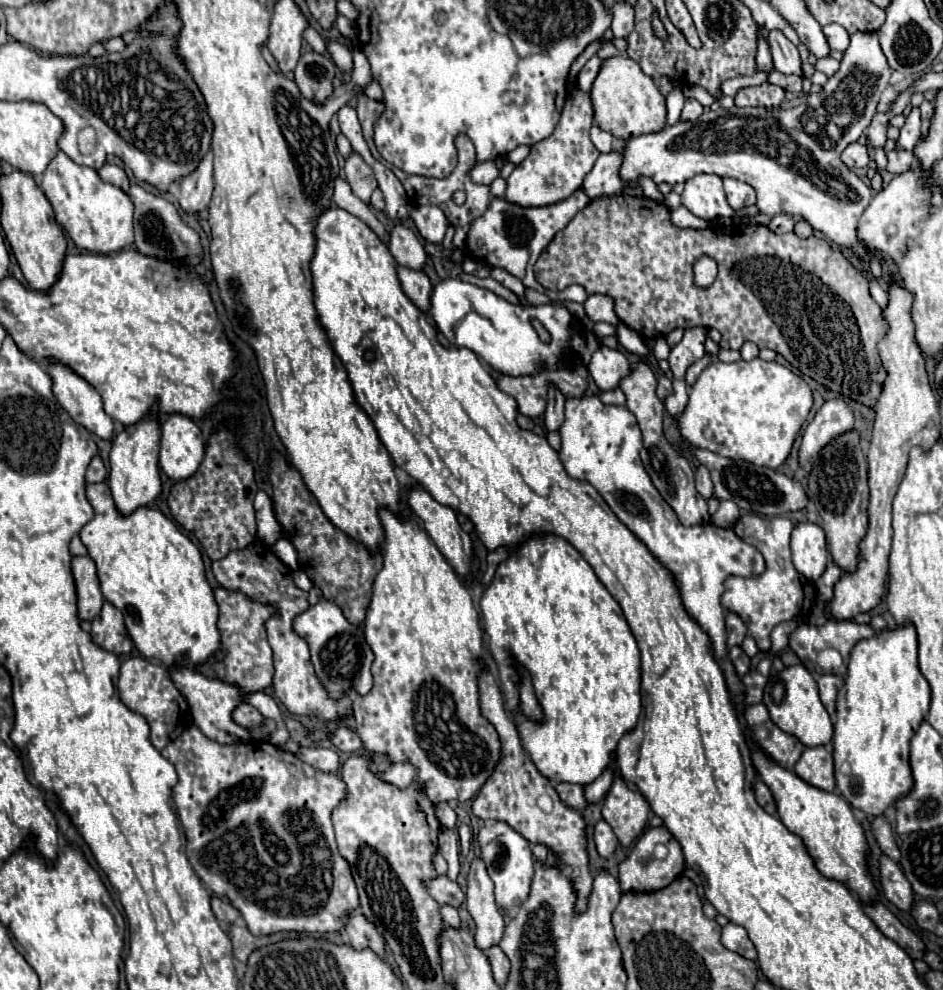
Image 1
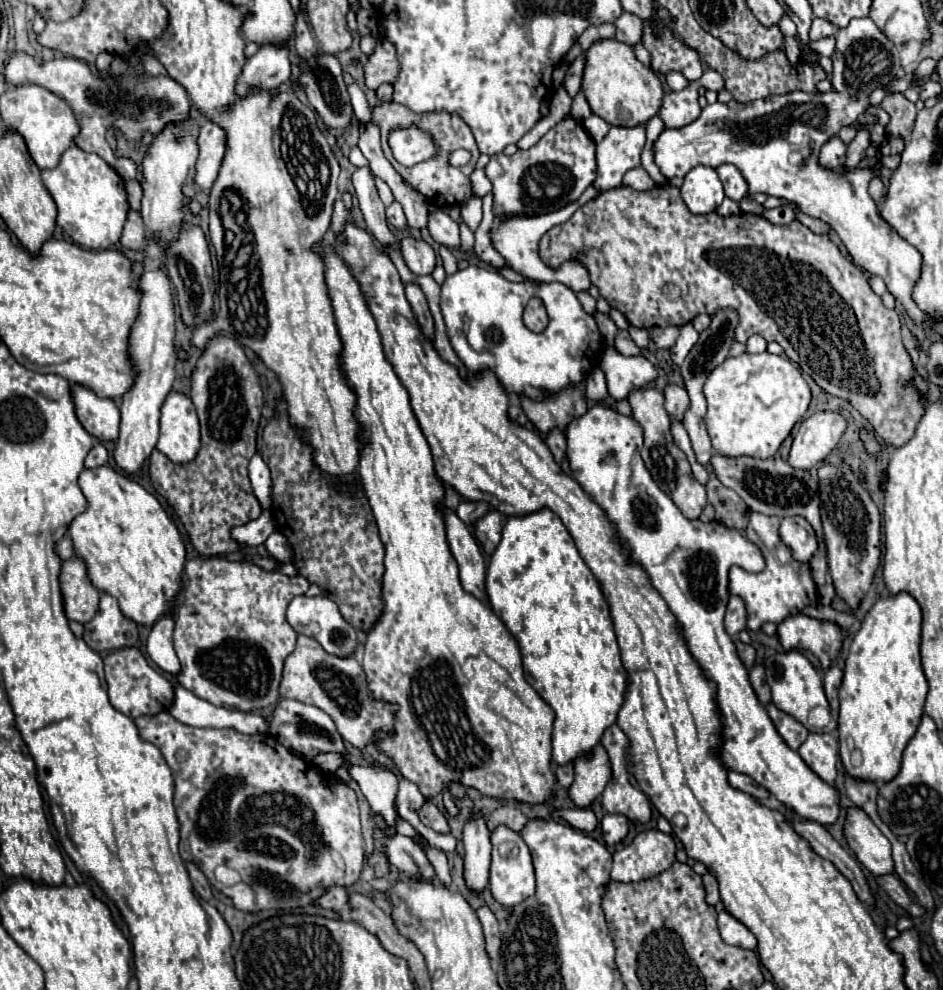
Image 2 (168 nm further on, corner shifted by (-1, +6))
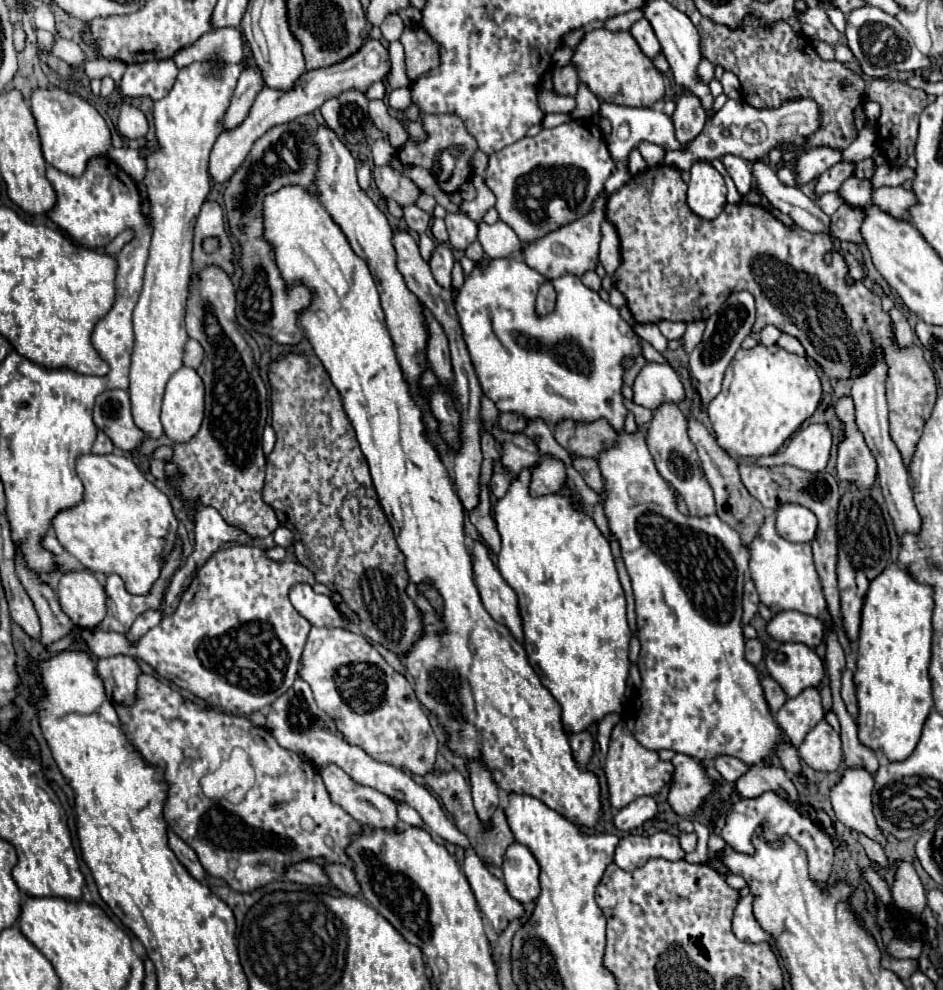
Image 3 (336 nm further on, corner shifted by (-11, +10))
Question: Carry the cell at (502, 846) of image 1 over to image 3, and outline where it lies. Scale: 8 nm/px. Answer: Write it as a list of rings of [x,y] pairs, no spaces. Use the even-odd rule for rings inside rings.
[[[514,841],[506,849],[502,871],[504,871],[506,889],[516,901],[530,903],[530,901],[538,899],[538,895],[540,895],[540,879],[538,879],[540,865],[526,845],[520,845]]]

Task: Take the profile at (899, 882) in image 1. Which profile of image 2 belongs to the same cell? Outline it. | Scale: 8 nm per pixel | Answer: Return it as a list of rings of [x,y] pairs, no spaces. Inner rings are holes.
[[[848,807],[844,821],[844,837],[848,847],[856,853],[856,859],[872,873],[894,873],[892,847],[874,821],[860,809]]]

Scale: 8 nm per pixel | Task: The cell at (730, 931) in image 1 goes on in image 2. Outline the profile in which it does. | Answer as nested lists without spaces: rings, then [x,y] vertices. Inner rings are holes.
[[[726,909],[718,915],[718,927],[720,927],[720,935],[728,945],[736,945],[742,949],[756,949],[756,937],[750,933],[750,929],[746,929],[746,925],[742,925],[736,917],[732,917]]]

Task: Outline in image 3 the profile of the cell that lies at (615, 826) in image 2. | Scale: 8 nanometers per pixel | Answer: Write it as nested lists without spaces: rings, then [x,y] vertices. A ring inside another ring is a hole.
[[[638,797],[636,801],[632,801],[630,805],[626,805],[624,809],[618,811],[618,815],[614,817],[614,825],[620,831],[630,833],[630,831],[642,827],[654,815],[656,815],[656,799],[654,797]]]

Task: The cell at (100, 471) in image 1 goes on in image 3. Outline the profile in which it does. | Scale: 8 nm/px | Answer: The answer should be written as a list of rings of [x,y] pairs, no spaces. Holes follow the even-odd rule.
[[[98,431],[98,437],[96,437],[94,447],[92,447],[92,453],[96,453],[96,455],[108,455],[112,451],[114,451],[114,443],[110,441],[110,437],[104,431]]]

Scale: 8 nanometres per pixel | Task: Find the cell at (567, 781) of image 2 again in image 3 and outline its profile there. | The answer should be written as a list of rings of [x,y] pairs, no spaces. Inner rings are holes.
[[[590,731],[572,733],[570,747],[572,747],[572,755],[574,755],[574,761],[578,763],[578,767],[586,767],[592,757],[592,751],[594,751],[594,739],[592,739]]]

